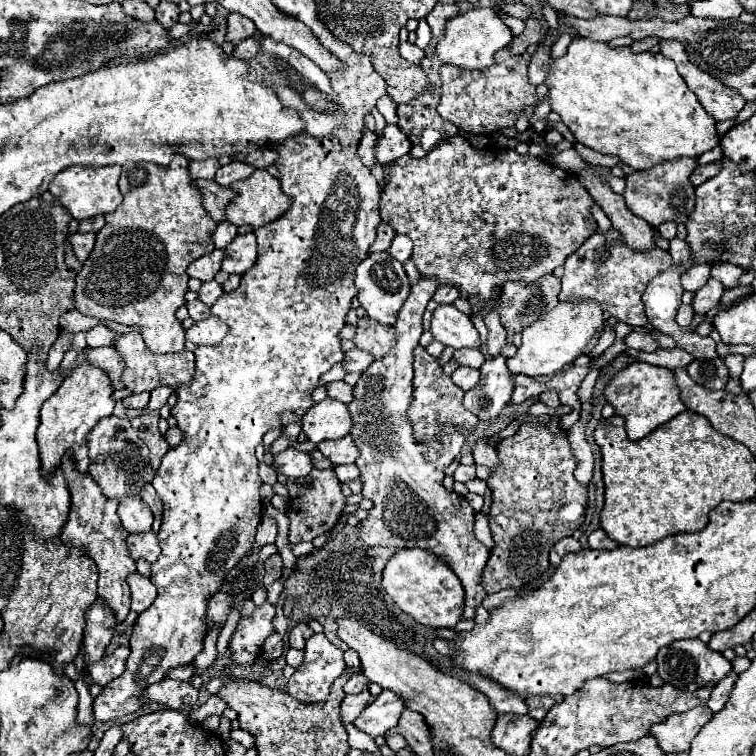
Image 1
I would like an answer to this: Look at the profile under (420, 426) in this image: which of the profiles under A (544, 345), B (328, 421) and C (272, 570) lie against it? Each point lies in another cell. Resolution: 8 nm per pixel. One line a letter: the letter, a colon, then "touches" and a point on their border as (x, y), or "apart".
A: apart
B: apart
C: apart

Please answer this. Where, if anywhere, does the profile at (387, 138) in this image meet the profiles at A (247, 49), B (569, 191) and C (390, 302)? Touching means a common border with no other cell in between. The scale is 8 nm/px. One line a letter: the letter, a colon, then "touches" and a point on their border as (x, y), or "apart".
A: apart
B: touches (399, 157)
C: apart

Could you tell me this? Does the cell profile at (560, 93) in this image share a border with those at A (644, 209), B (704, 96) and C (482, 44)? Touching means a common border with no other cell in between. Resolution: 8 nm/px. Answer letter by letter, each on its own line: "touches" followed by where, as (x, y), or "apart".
A: touches (666, 161)
B: touches (688, 86)
C: apart

